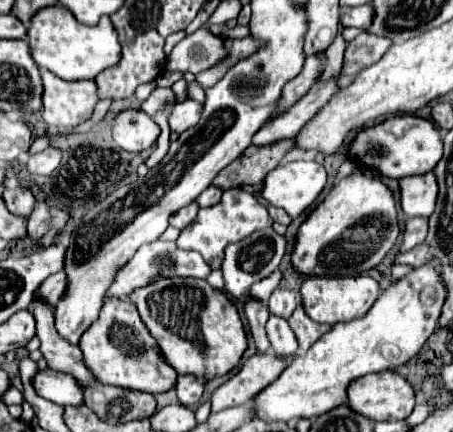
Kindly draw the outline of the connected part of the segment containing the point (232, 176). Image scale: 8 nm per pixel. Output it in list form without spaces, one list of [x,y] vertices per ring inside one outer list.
[[[281,139],[269,145],[251,145],[233,161],[233,165],[227,165],[221,169],[217,175],[217,185],[219,189],[231,189],[231,187],[241,187],[241,185],[261,185],[265,175],[273,171],[279,161],[295,147],[295,139]]]

